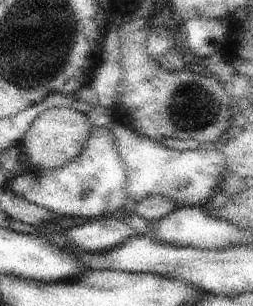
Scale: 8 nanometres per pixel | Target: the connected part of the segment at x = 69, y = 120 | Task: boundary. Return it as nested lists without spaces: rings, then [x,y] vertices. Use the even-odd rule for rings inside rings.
[[[72,107],[46,109],[36,117],[21,145],[29,155],[29,165],[36,170],[54,170],[70,164],[86,148],[92,126],[88,117]]]

